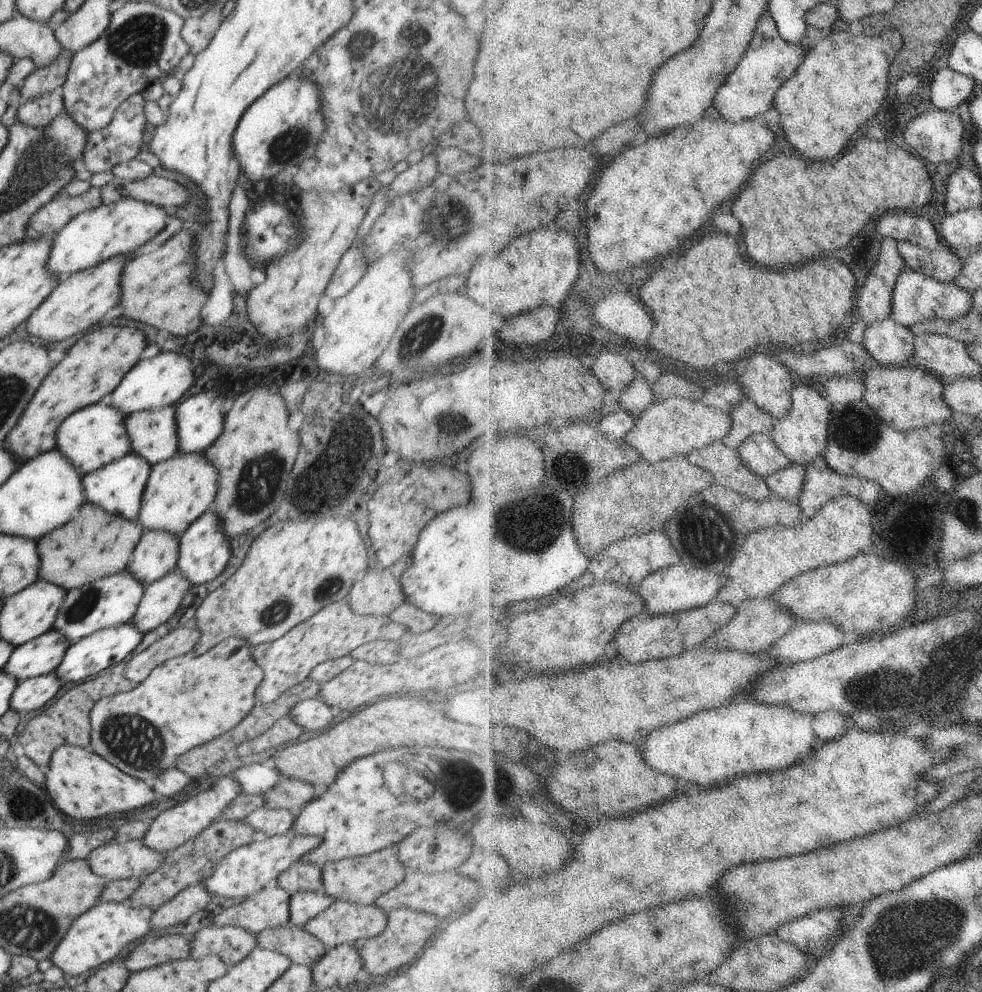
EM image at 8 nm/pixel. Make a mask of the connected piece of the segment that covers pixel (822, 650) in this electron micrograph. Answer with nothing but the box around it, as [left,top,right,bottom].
[768,621,846,665]

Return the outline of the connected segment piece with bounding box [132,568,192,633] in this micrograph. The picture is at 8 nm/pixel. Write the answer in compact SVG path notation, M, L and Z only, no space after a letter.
M178 568L145 587L132 624L143 633L164 624L180 607L184 594L192 586Z

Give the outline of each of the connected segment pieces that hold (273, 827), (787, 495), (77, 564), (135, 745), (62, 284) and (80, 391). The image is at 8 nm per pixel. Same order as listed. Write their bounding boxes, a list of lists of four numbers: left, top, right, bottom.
[[242,807,296,837],[768,464,807,505],[38,504,144,590],[89,638,263,785],[27,255,132,342],[2,326,146,464]]

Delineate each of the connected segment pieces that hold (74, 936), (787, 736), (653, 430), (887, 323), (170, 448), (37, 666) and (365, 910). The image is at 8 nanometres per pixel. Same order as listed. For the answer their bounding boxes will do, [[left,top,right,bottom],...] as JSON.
[[52,902,154,975],[640,700,818,786],[625,397,735,463],[864,316,917,364],[125,405,179,465],[4,629,70,682],[303,900,386,950]]

